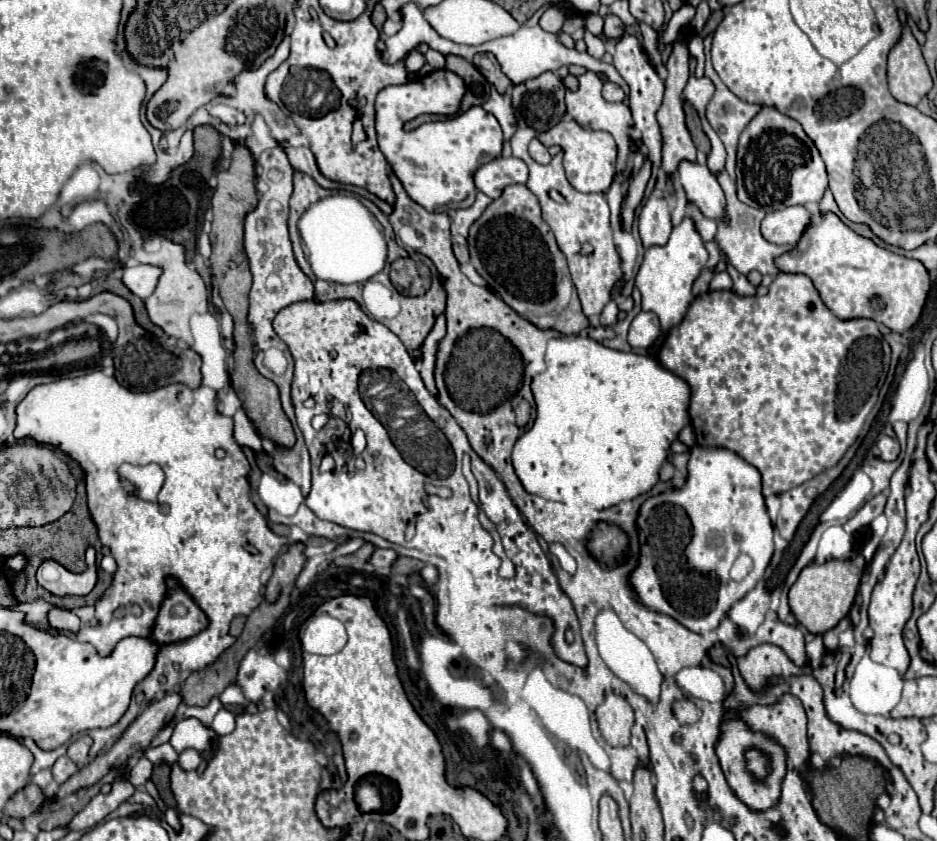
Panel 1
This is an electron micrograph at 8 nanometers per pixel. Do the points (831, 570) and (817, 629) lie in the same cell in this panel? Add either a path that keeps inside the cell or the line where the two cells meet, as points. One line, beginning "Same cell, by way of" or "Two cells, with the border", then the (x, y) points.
Same cell, by way of (821, 600)

